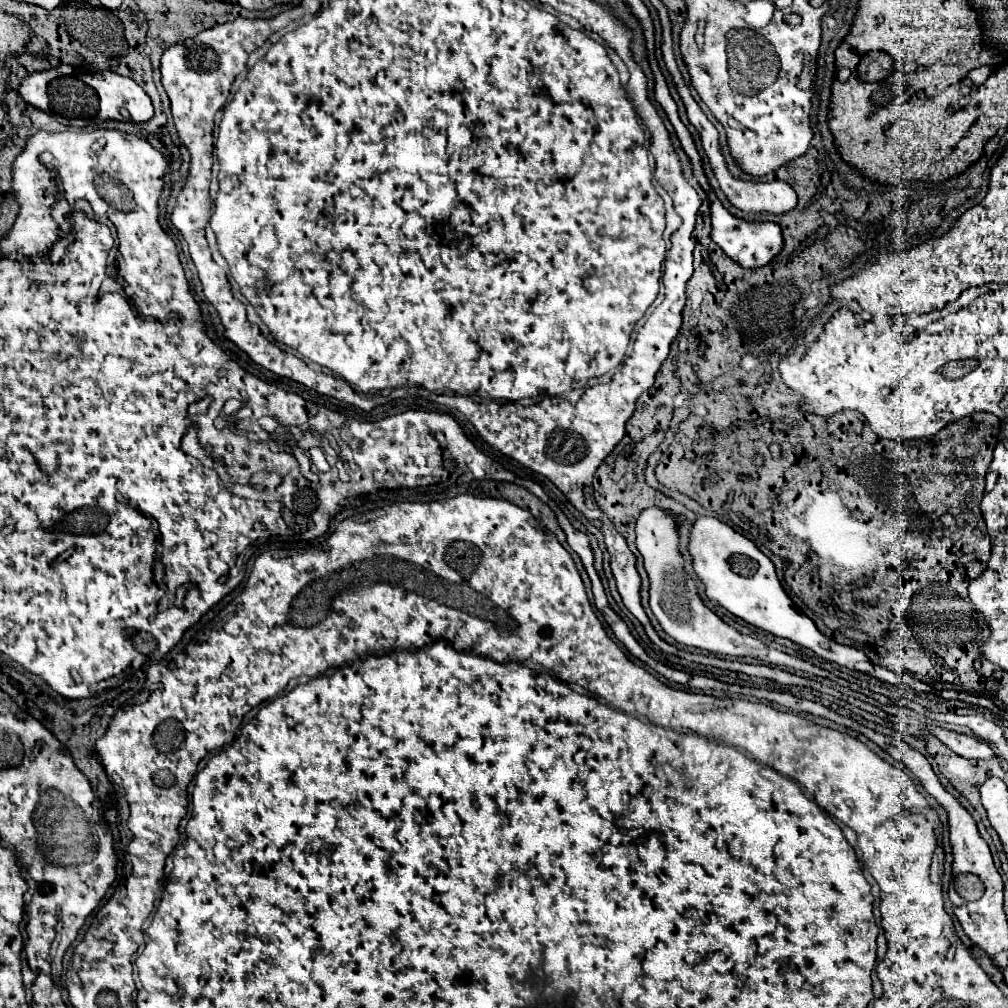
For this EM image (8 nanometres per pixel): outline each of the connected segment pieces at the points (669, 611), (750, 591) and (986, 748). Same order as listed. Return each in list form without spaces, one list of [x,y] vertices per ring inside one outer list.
[[[647,508],[641,512],[637,520],[637,550],[641,552],[645,560],[645,570],[651,580],[651,590],[649,590],[651,592],[651,610],[667,636],[671,636],[677,644],[701,648],[701,650],[707,650],[723,658],[725,656],[733,656],[733,658],[747,656],[747,658],[755,658],[764,664],[774,664],[781,668],[791,668],[791,670],[801,670],[801,672],[807,670],[809,674],[817,672],[817,668],[811,666],[809,662],[789,656],[785,652],[779,652],[763,644],[757,638],[743,636],[733,626],[717,618],[699,598],[695,580],[689,574],[685,574],[683,558],[677,550],[677,542],[679,542],[677,528],[669,512],[663,512],[661,508]]]
[[[699,516],[689,532],[687,550],[691,554],[693,572],[705,586],[707,598],[715,600],[719,606],[729,610],[733,616],[737,616],[737,618],[745,620],[747,624],[753,624],[765,632],[793,640],[795,644],[809,648],[817,656],[831,660],[839,666],[871,674],[883,682],[891,682],[891,684],[901,682],[903,684],[905,678],[901,674],[895,674],[881,666],[873,666],[861,650],[837,644],[835,640],[823,636],[817,630],[817,626],[813,624],[813,620],[807,618],[787,596],[787,592],[783,590],[783,586],[775,574],[773,562],[749,538],[735,532],[723,520],[719,520],[715,516]]]
[[[933,728],[933,736],[937,736],[945,746],[949,746],[953,752],[965,758],[991,758],[993,756],[991,746],[973,736],[943,730],[943,728]]]

